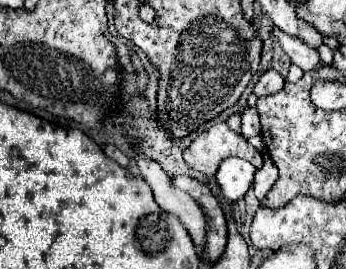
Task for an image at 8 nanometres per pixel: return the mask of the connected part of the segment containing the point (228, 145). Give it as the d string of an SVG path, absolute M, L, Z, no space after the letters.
M225 122L213 124L209 130L199 134L183 152L185 162L205 176L215 176L217 166L229 156L245 158L255 168L263 166L261 154L251 144L247 144L241 134L233 132Z

